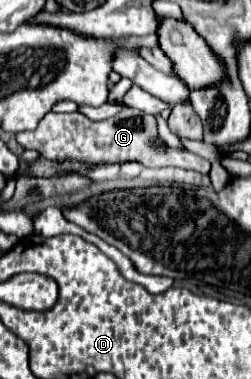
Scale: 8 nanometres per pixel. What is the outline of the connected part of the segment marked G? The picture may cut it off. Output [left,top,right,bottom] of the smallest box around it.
[17,107,211,173]

